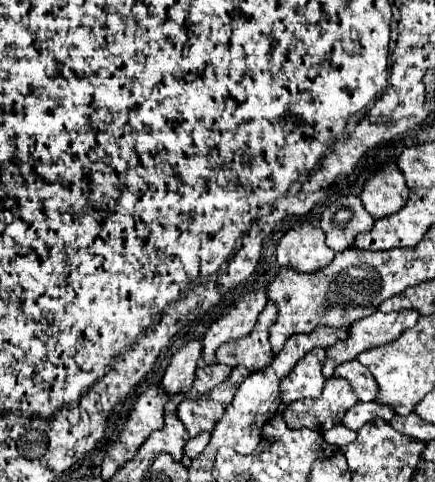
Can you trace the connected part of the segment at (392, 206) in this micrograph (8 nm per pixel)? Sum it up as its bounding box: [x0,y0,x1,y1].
[360,164,407,220]

